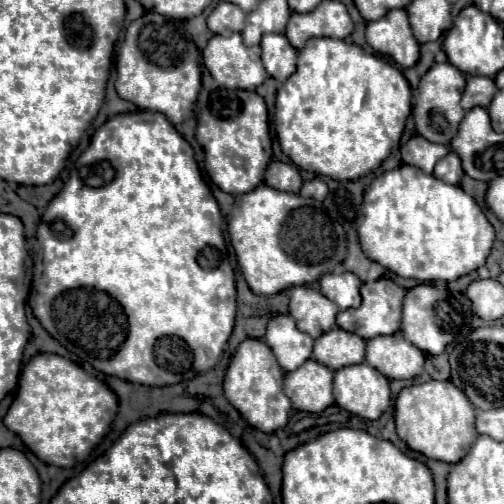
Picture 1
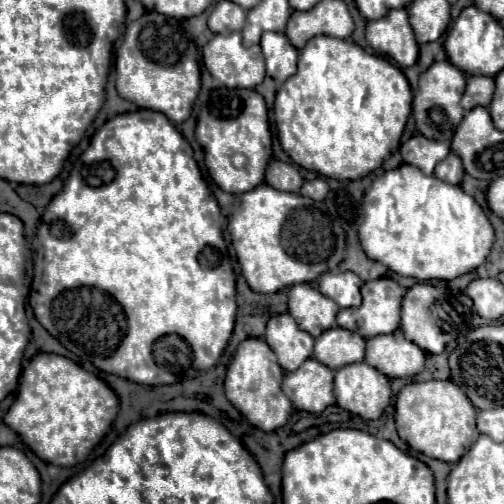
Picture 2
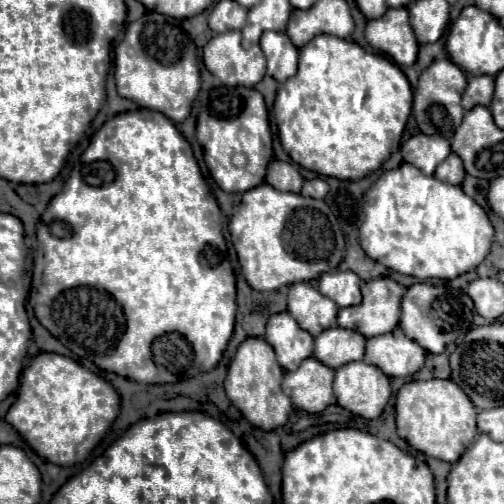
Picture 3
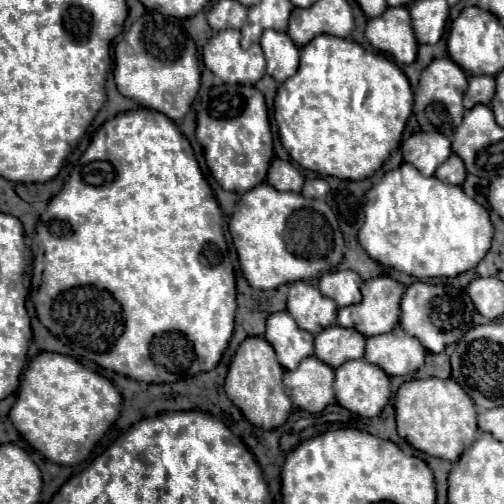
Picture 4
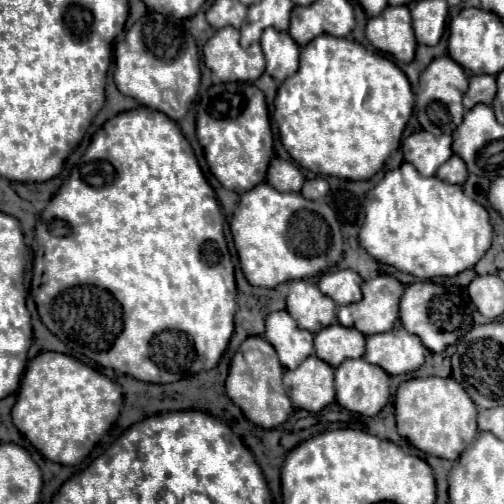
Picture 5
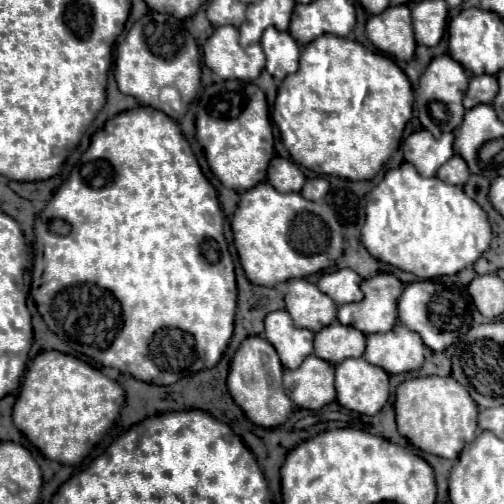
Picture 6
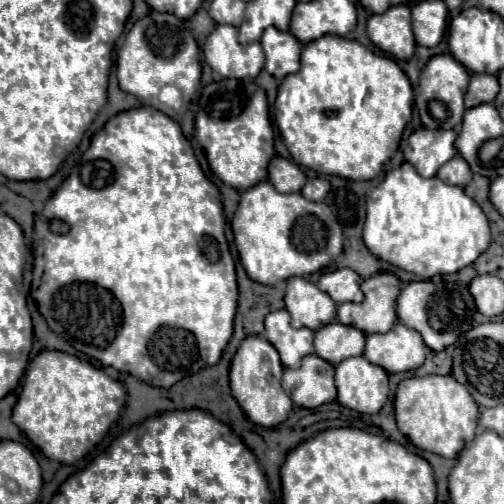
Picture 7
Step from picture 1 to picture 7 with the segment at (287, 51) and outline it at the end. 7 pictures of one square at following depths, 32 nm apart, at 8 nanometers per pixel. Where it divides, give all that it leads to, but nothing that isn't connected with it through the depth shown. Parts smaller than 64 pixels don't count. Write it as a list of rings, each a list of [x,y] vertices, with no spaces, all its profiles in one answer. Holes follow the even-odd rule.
[[[266,28],[260,40],[266,62],[264,68],[280,82],[284,76],[298,72],[300,70],[300,52],[302,44],[290,34],[290,32],[280,32],[276,28]]]

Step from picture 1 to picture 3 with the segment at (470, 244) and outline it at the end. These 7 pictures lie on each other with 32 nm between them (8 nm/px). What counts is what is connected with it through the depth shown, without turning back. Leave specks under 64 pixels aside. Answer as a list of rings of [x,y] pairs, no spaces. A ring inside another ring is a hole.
[[[412,164],[384,172],[364,198],[366,220],[360,226],[360,246],[386,268],[416,276],[418,280],[452,280],[474,270],[490,252],[494,228],[484,208],[466,196],[460,186],[424,176]]]

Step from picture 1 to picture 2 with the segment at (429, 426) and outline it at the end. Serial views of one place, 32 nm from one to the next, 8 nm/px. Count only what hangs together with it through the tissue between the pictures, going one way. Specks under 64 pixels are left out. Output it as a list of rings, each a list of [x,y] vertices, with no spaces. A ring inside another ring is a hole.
[[[450,380],[412,382],[396,396],[396,428],[410,448],[436,460],[458,462],[476,440],[476,408]]]

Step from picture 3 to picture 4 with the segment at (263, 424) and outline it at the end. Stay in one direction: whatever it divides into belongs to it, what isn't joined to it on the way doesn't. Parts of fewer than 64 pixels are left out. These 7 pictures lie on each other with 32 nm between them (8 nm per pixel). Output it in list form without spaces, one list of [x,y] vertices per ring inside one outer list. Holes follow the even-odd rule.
[[[252,336],[252,338],[246,338],[236,350],[228,368],[224,390],[228,398],[242,410],[242,414],[254,426],[272,430],[282,426],[292,410],[292,404],[284,394],[282,374],[284,374],[284,368],[280,366],[274,348],[262,336]]]

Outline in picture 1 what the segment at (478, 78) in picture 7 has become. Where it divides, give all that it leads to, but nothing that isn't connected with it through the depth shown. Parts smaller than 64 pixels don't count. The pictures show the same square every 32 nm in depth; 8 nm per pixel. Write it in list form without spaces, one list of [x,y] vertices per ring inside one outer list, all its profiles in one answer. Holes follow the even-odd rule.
[[[468,76],[466,90],[462,96],[462,108],[470,110],[474,106],[488,108],[492,102],[492,96],[496,92],[496,84],[488,76]]]

